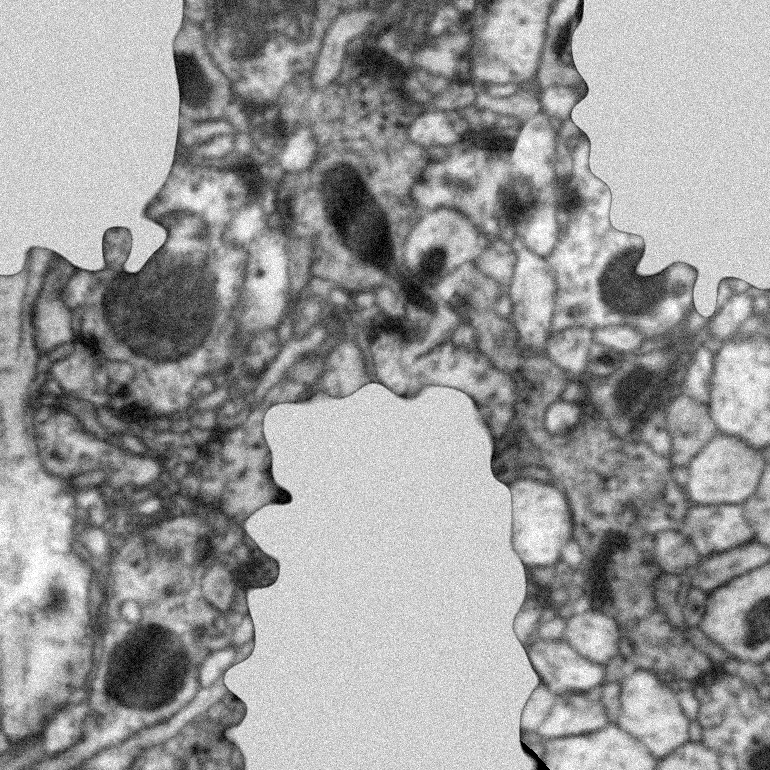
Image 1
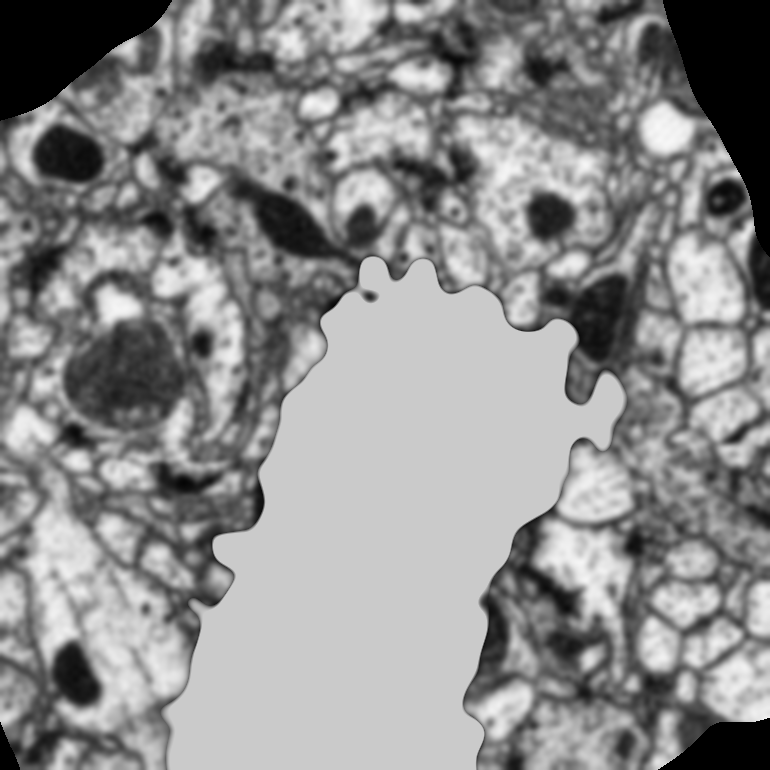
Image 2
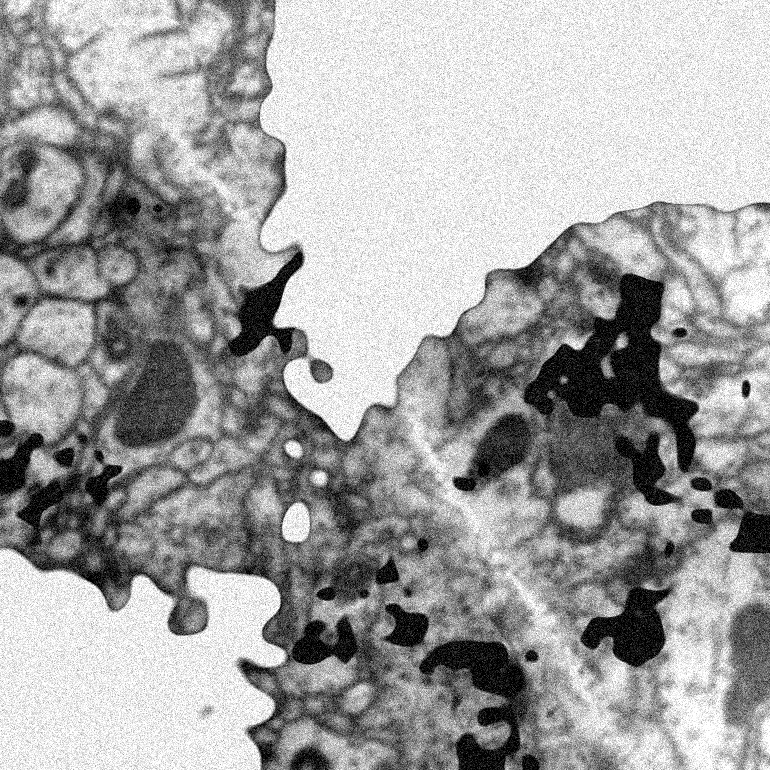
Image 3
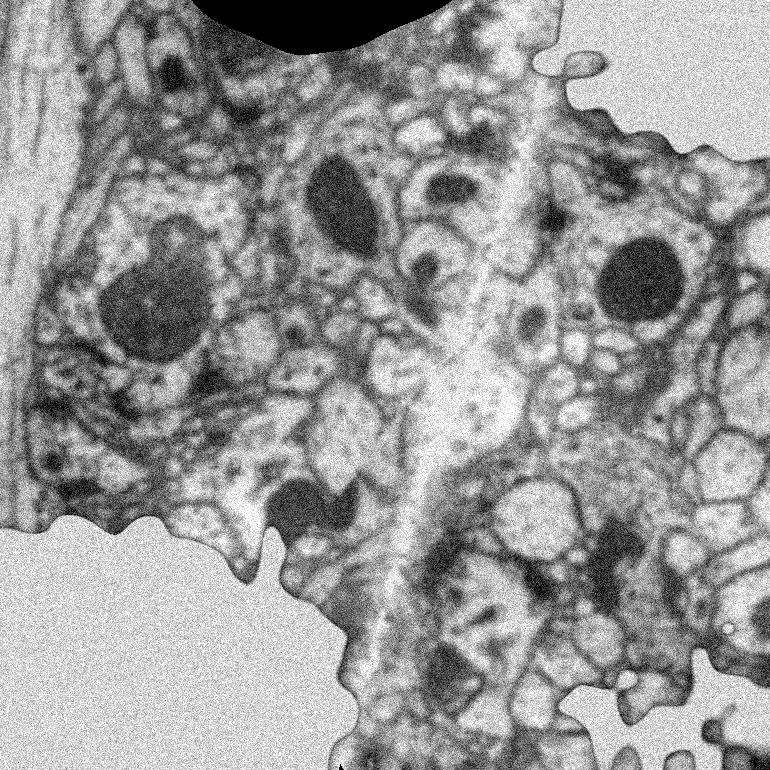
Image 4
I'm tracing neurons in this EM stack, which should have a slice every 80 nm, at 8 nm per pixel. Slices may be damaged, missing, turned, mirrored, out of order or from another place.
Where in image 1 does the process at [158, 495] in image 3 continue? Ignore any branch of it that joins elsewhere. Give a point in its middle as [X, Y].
[622, 339]

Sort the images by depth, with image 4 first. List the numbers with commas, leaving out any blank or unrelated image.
4, 1, 2, 3

